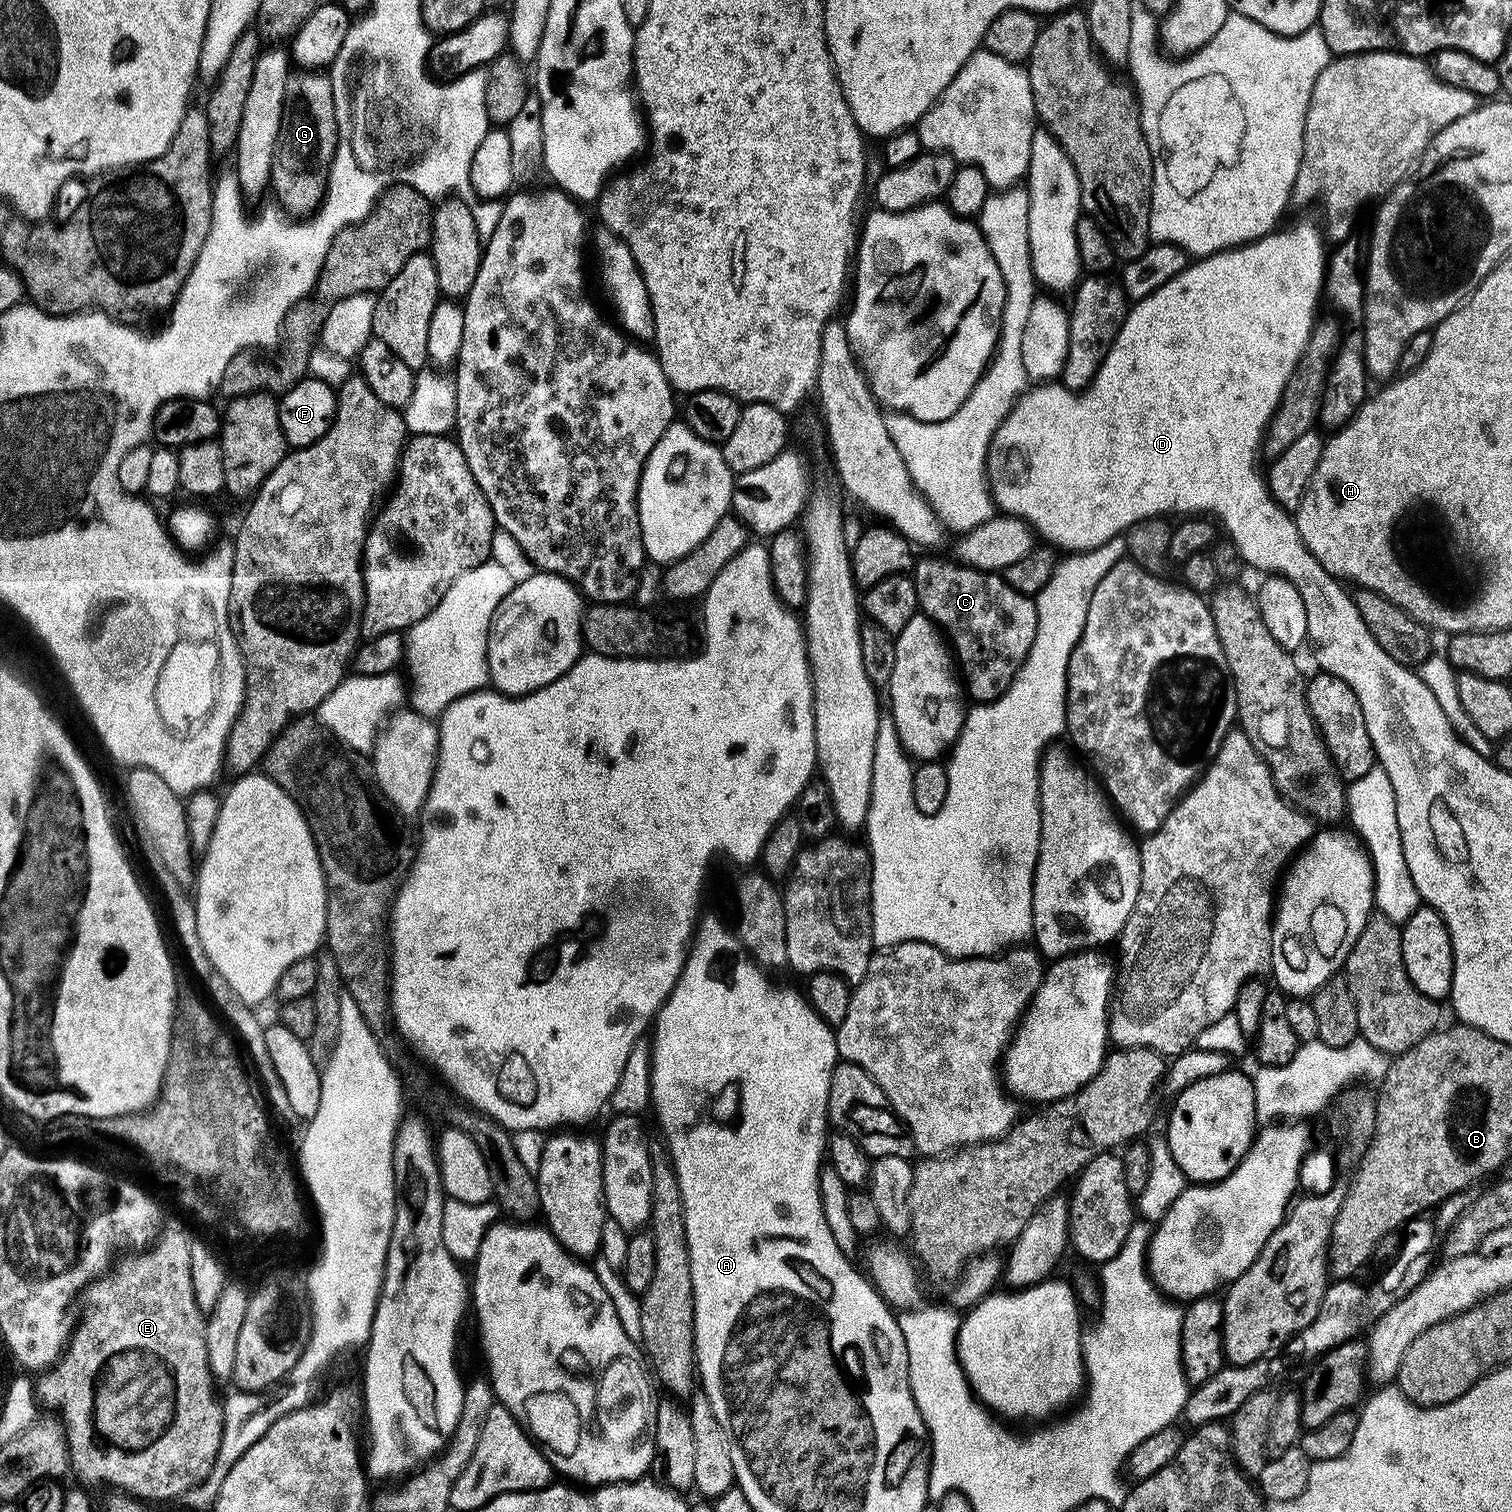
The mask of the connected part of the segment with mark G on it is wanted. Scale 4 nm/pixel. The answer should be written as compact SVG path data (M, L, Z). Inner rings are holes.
M292 70L286 78L288 99L282 114L278 146L272 163L271 191L289 213L311 214L320 207L328 186L328 169L339 141L331 78L324 70Z

